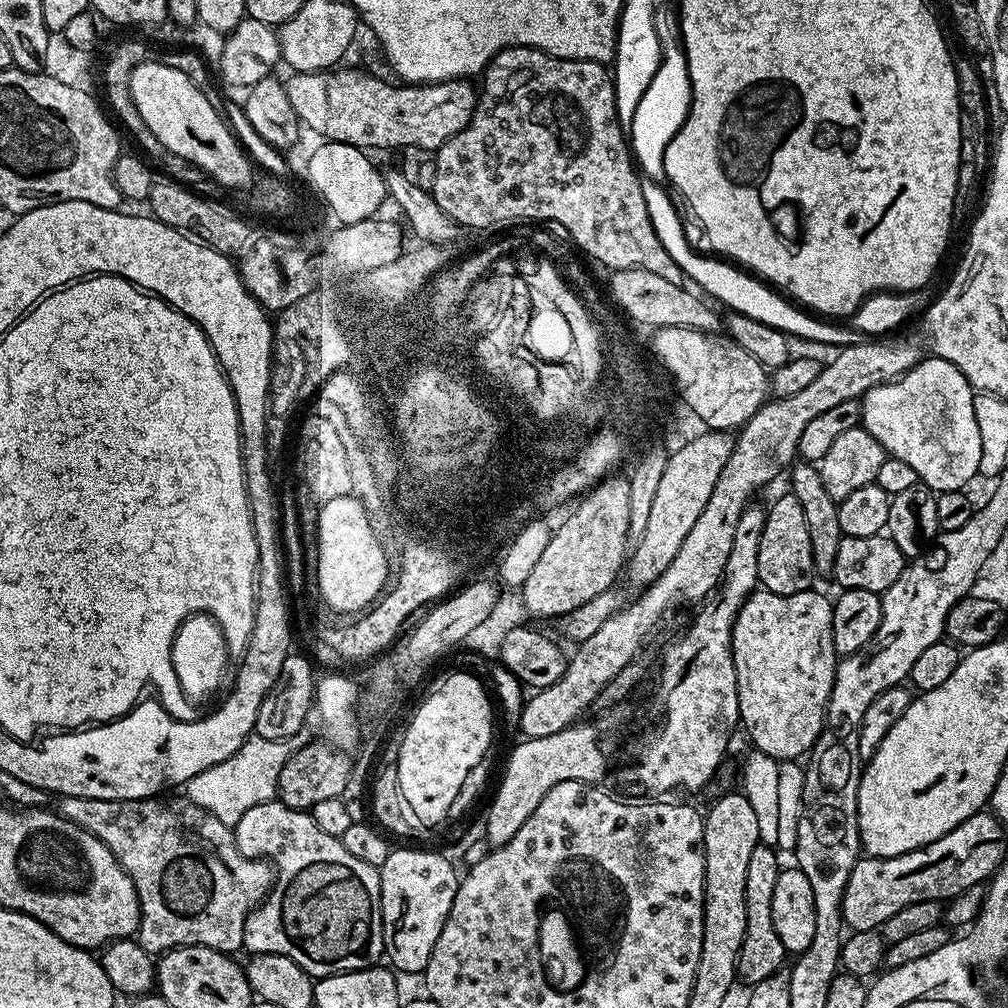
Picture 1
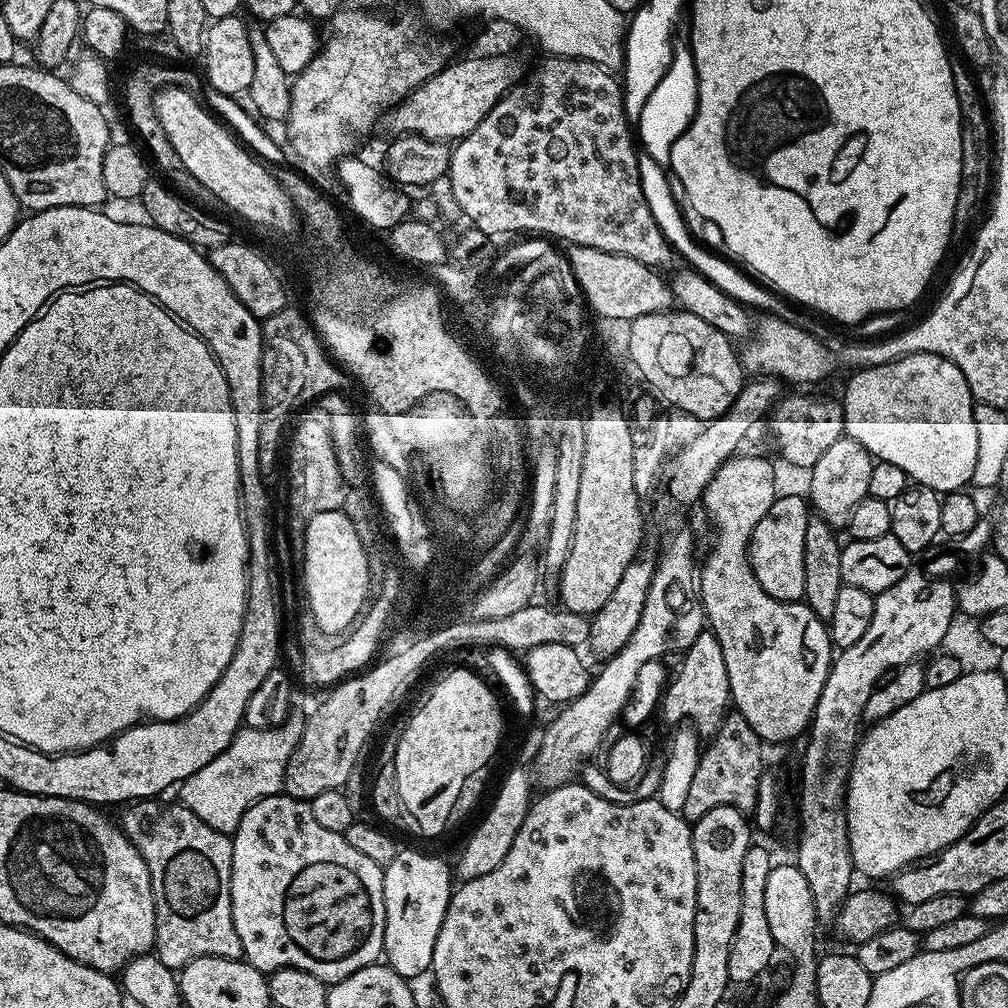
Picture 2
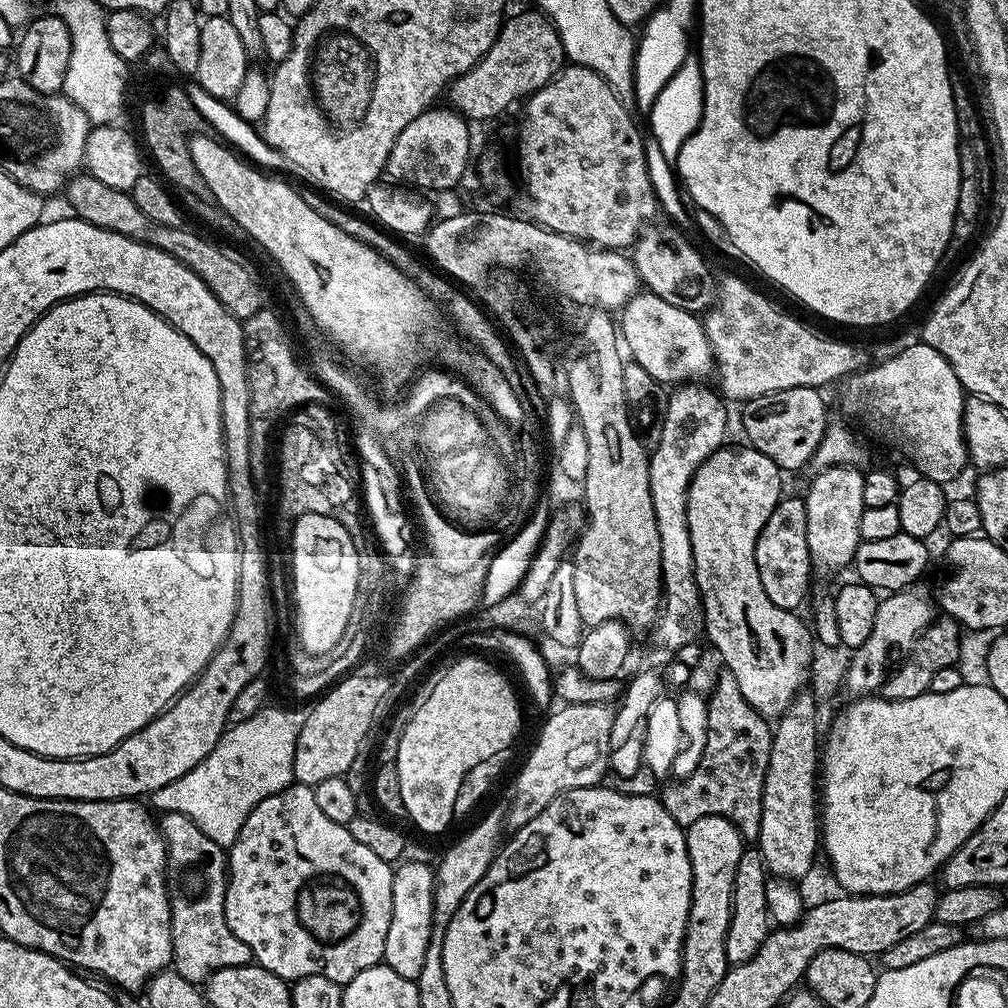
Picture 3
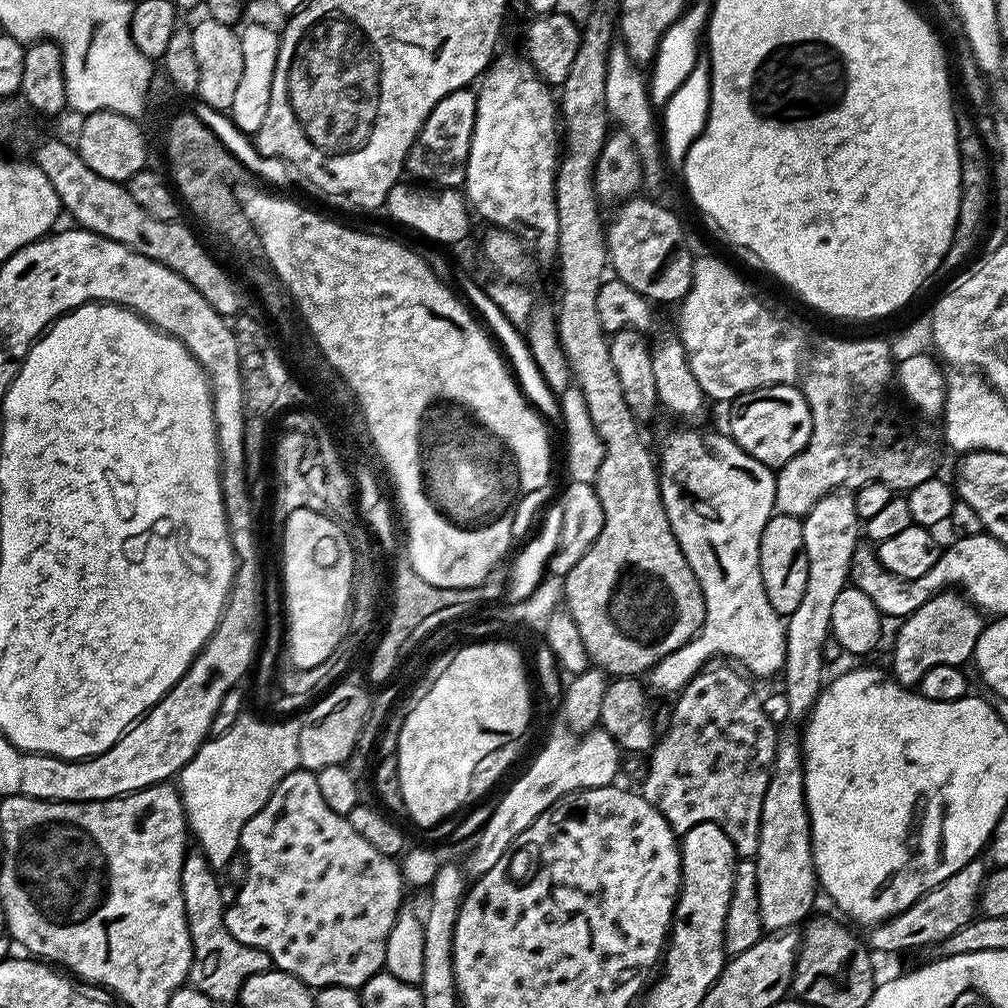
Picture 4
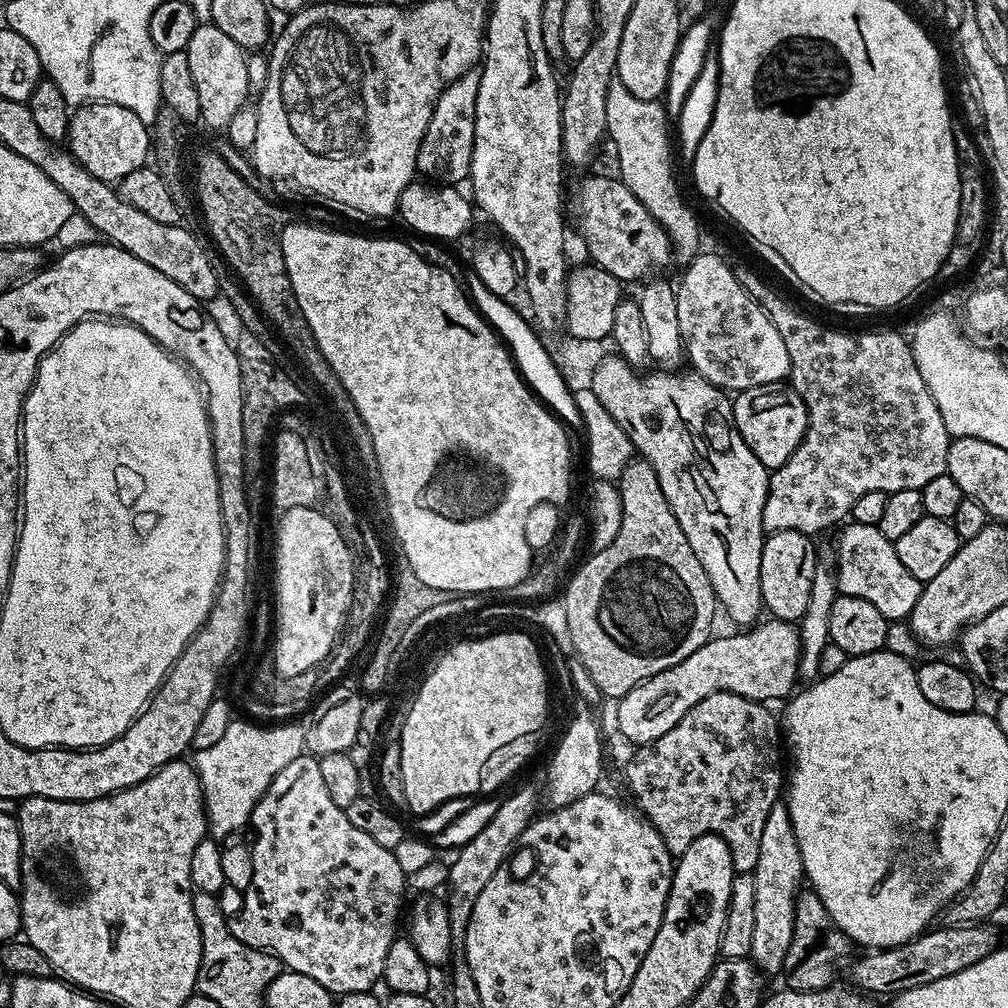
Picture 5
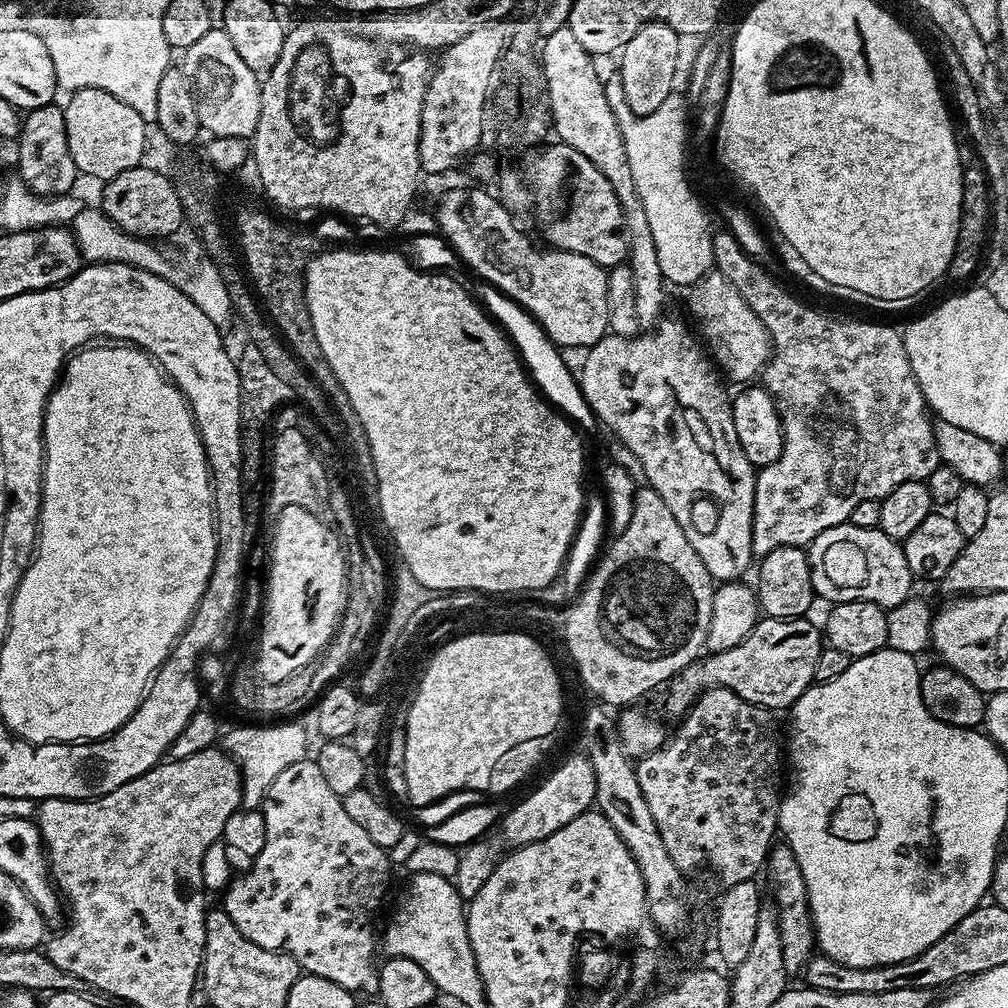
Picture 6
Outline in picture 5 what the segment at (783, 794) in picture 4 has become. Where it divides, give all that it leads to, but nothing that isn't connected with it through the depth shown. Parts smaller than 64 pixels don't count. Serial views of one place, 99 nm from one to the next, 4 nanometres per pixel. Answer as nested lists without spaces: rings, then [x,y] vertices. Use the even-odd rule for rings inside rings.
[[[776,803],[766,814],[758,866],[751,874],[754,878],[754,938],[750,945],[750,959],[761,973],[779,973],[784,966],[786,950],[790,950],[790,938],[794,938],[796,897],[800,895],[806,880],[802,854],[798,850],[798,838],[794,838],[788,817],[787,803]]]

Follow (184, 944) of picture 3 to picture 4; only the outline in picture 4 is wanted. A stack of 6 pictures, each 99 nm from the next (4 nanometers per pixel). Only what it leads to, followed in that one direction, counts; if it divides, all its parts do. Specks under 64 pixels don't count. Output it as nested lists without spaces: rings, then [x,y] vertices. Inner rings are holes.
[[[189,851],[188,855],[185,856],[182,866],[182,902],[186,906],[186,922],[192,939],[192,965],[188,971],[188,980],[191,987],[196,988],[202,994],[206,994],[211,1000],[217,1002],[235,1001],[240,995],[240,987],[246,982],[246,978],[269,971],[273,967],[273,963],[272,959],[262,950],[238,942],[238,938],[234,938],[228,927],[224,925],[226,904],[225,901],[220,901],[220,884],[216,881],[215,875],[217,876],[217,873],[212,865],[199,851]]]

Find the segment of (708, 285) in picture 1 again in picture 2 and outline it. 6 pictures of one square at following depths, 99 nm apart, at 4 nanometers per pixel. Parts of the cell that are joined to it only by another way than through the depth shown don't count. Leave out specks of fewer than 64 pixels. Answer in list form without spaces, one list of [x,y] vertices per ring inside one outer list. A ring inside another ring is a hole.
[[[641,151],[639,158],[639,180],[642,182],[643,194],[646,197],[647,205],[650,206],[650,212],[654,215],[654,220],[658,222],[659,229],[662,230],[663,236],[667,238],[668,243],[673,249],[689,263],[691,269],[702,273],[708,281],[714,282],[716,286],[730,297],[734,297],[740,304],[745,307],[759,311],[776,314],[781,311],[780,299],[771,289],[756,281],[749,273],[744,274],[735,263],[730,264],[728,261],[716,256],[714,253],[706,250],[704,247],[692,240],[692,236],[686,226],[686,222],[678,208],[678,204],[672,194],[669,177],[665,169],[658,163],[654,162],[648,152]]]

